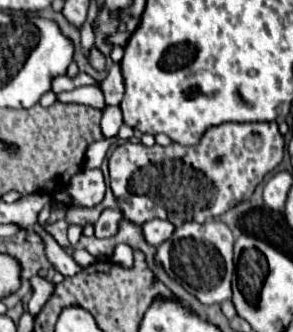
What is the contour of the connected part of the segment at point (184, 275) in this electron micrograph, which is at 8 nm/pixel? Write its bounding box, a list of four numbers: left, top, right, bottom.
[154,221,234,305]

